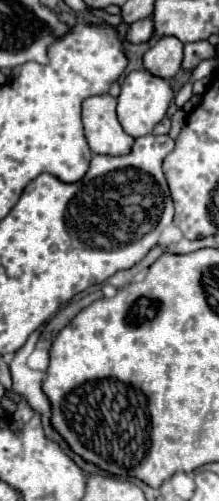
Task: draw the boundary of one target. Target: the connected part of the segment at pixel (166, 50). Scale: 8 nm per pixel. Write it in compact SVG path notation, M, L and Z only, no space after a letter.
M166 35L160 37L146 53L144 53L144 69L162 79L172 79L182 65L182 49L184 43L178 37Z

